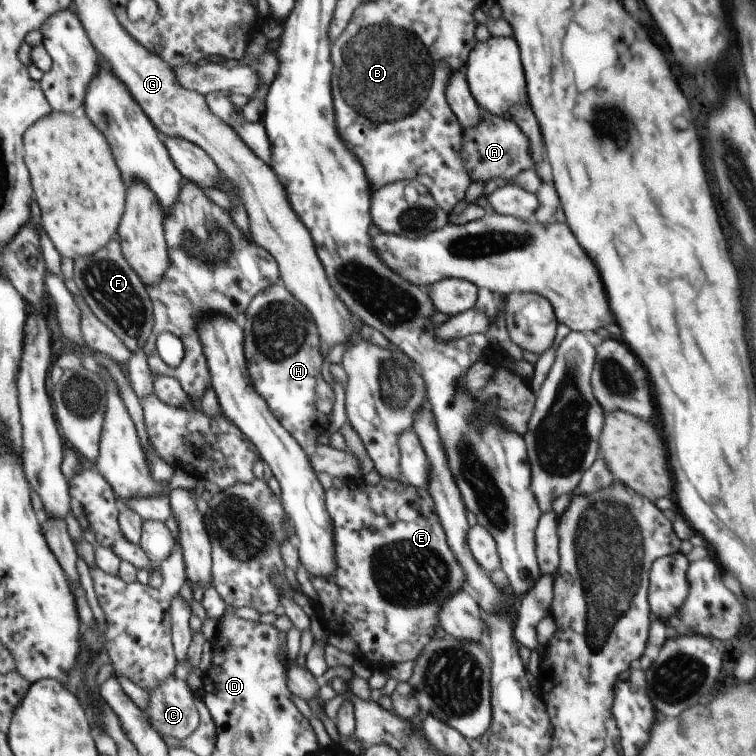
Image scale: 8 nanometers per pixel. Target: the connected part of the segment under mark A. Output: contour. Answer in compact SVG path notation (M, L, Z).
M481 111L480 119L474 127L462 129L462 146L459 156L466 172L473 182L486 183L491 179L511 180L522 170L533 168L534 162L529 156L529 140L524 132L507 117L495 116Z

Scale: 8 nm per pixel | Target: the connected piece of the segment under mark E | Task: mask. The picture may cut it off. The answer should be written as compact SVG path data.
M381 477L377 484L370 485L364 483L361 478L349 478L343 481L341 488L331 486L328 489L324 489L323 502L332 522L335 568L327 578L324 578L323 575L311 574L308 577L316 594L317 604L319 604L319 606L316 606L319 609L318 619L321 621L324 630L328 634L337 632L337 634L347 635L352 640L355 640L357 642L356 646L361 646L360 651L363 654L363 658L365 658L367 666L372 670L381 671L392 664L417 659L422 654L424 648L427 648L427 644L433 638L437 638L435 629L441 627L438 623L440 607L457 591L461 591L461 586L466 581L466 574L462 566L458 565L455 555L447 544L447 536L441 522L438 520L437 513L433 509L433 498L425 487L413 488L400 480L390 481Z

